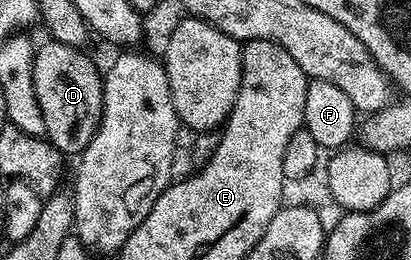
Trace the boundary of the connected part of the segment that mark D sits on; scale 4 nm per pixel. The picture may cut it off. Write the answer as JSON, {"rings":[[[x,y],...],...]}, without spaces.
{"rings":[[[53,39],[47,43],[37,47],[34,58],[34,94],[38,94],[38,107],[42,109],[42,118],[46,121],[44,136],[59,152],[79,154],[94,138],[104,113],[104,77],[101,69],[96,69],[95,62],[87,56],[87,51],[71,48]]]}

